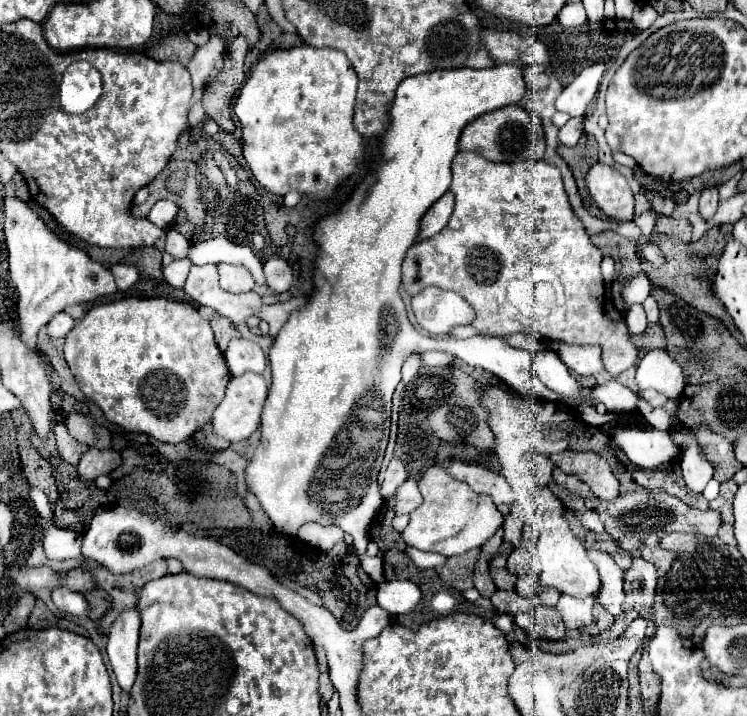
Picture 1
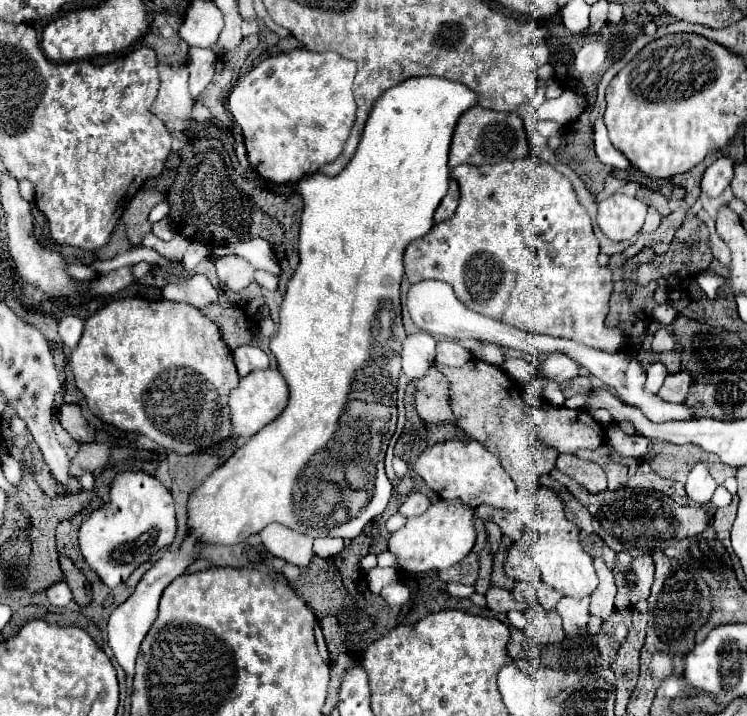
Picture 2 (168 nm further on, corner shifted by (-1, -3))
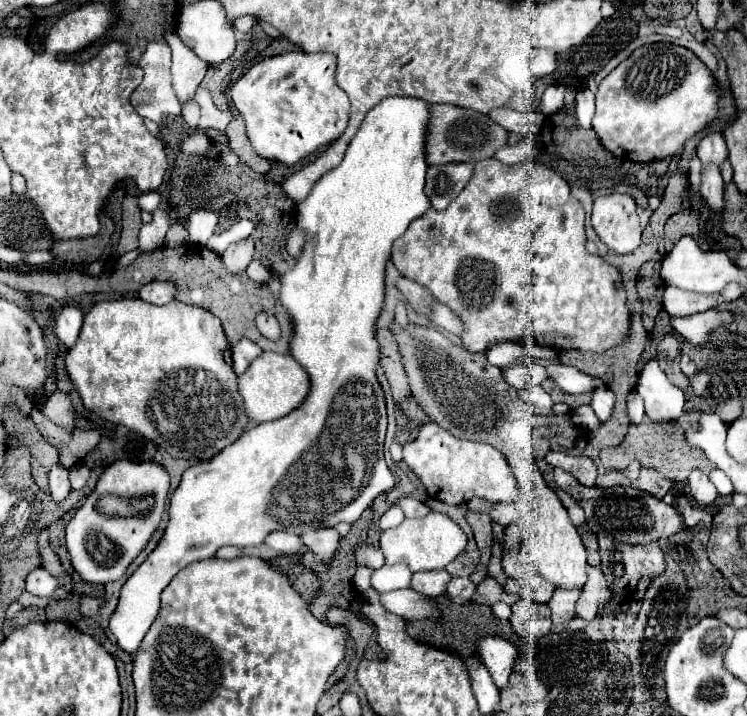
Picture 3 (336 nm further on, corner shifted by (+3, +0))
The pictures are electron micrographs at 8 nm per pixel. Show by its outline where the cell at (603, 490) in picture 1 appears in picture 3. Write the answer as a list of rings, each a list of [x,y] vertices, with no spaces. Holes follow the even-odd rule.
[[[549,452],[545,456],[545,460],[551,466],[559,466],[565,472],[573,474],[583,486],[595,486],[597,466],[593,464],[591,458],[587,458],[587,456],[569,456],[569,454],[563,454],[563,452]]]

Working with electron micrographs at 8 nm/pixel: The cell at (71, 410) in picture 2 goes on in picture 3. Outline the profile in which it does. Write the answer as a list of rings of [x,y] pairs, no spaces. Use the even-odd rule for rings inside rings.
[[[59,390],[53,392],[47,398],[47,402],[43,404],[41,410],[45,412],[45,416],[49,420],[53,420],[57,426],[65,428],[67,432],[73,432],[75,430],[75,410],[73,410],[71,400],[69,400],[67,394],[63,394]]]

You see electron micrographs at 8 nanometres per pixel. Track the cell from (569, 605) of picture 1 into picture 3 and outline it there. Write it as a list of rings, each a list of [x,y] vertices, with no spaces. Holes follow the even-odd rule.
[[[557,588],[553,598],[549,600],[549,608],[553,612],[553,624],[567,624],[575,618],[575,604],[581,596],[581,590],[561,590]]]

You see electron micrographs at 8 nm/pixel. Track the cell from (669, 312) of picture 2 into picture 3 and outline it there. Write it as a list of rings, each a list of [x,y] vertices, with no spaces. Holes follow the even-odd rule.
[[[711,308],[707,312],[699,312],[699,314],[689,314],[689,316],[671,316],[669,324],[681,334],[685,336],[689,342],[701,346],[705,344],[705,340],[709,338],[711,330],[717,330],[725,324],[731,322],[731,312],[727,310],[717,310]]]

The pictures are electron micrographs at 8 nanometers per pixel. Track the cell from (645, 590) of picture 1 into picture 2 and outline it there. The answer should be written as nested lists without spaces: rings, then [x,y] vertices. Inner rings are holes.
[[[627,551],[617,553],[617,563],[613,567],[615,585],[617,585],[617,605],[629,607],[637,601],[649,597],[653,585],[655,565],[651,555],[631,557]]]

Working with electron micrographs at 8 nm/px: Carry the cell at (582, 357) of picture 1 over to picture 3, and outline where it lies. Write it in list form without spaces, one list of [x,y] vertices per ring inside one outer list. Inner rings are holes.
[[[525,362],[525,364],[515,364],[515,366],[509,366],[503,370],[503,376],[507,380],[509,386],[521,390],[521,388],[527,388],[529,386],[529,380],[533,374],[539,374],[539,384],[547,378],[547,370],[545,366],[541,364],[535,364],[535,362]]]

